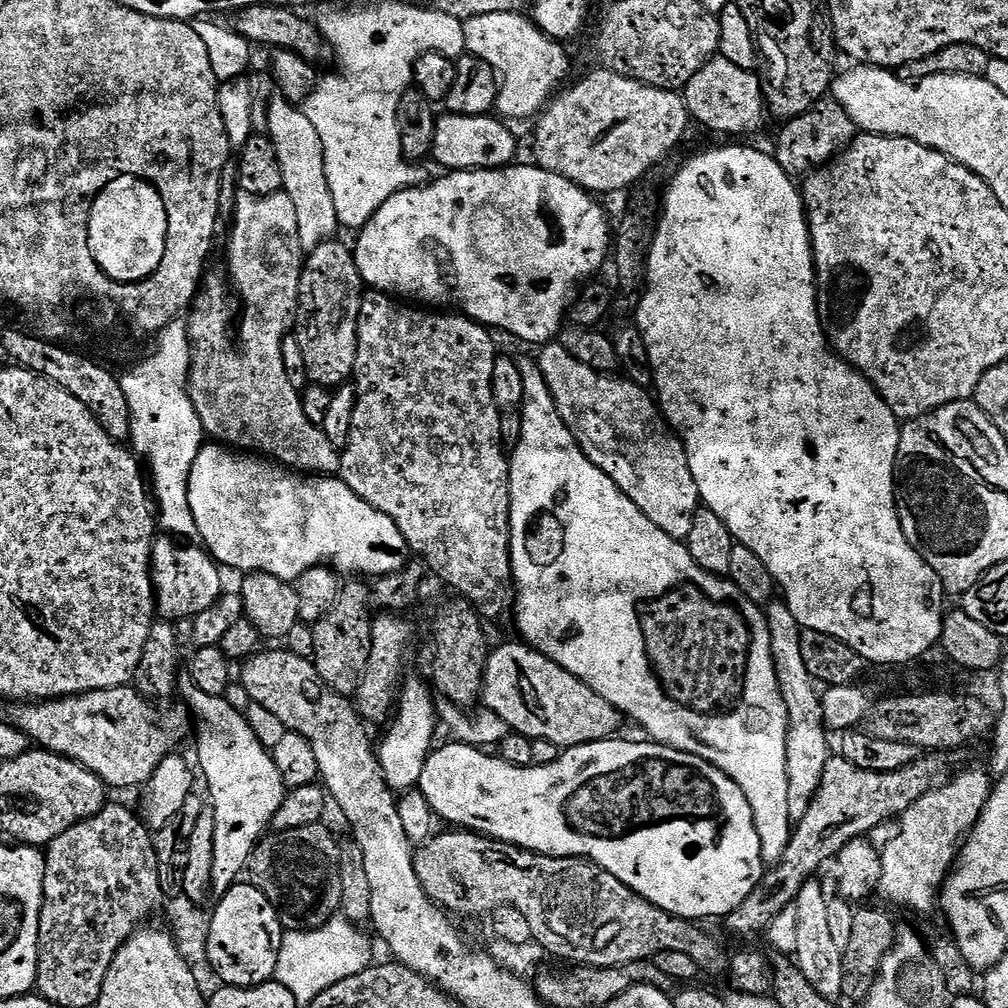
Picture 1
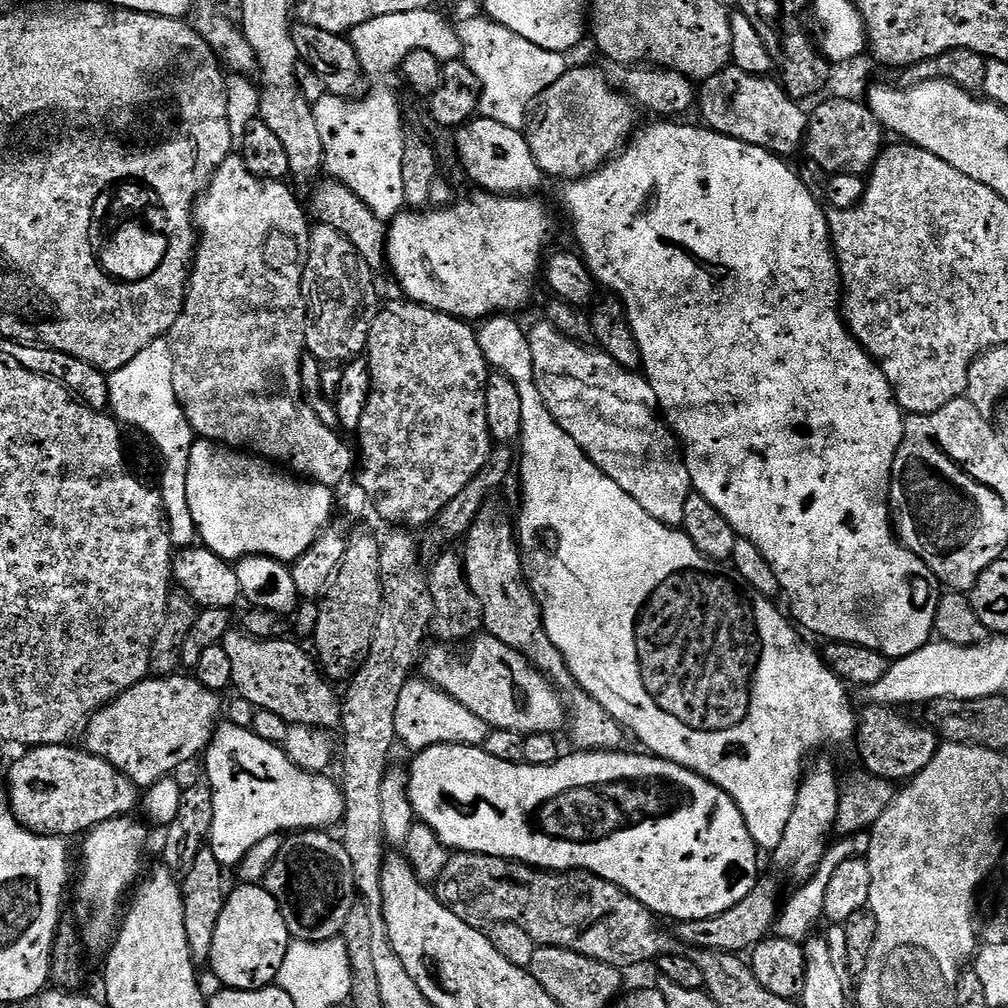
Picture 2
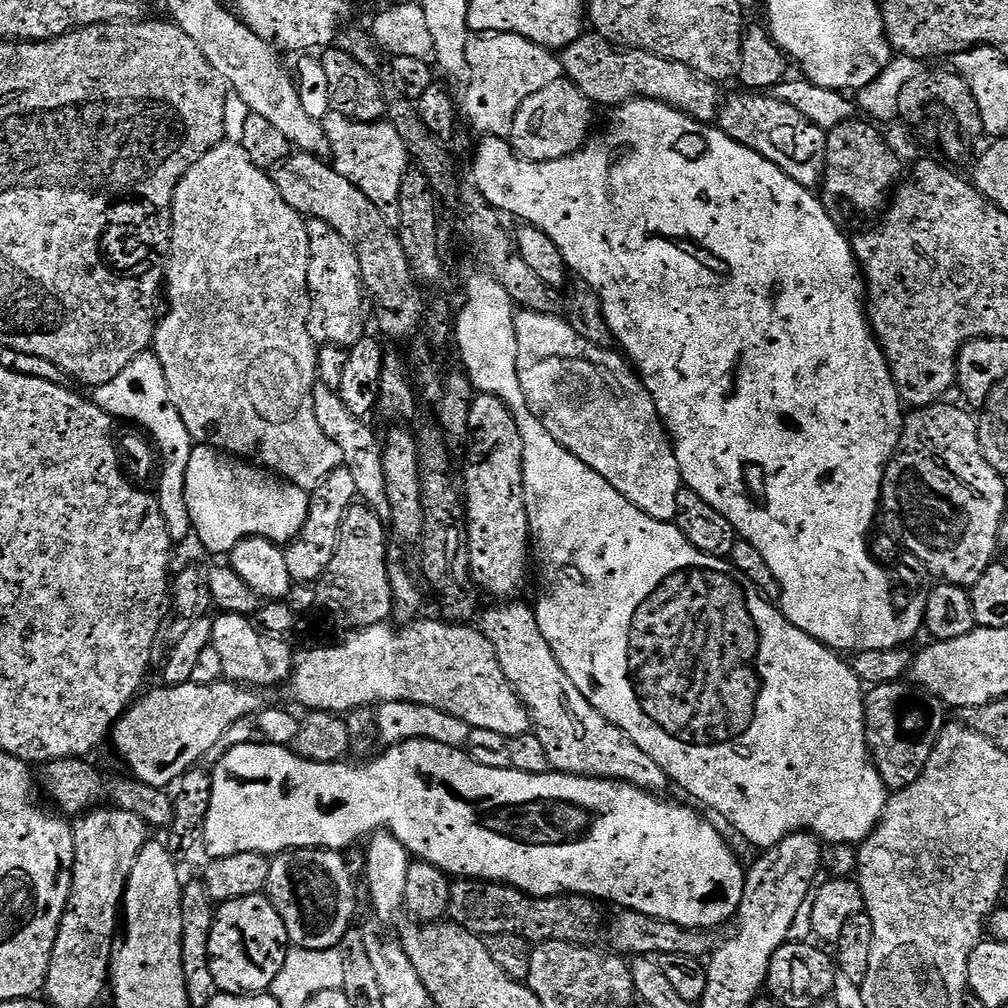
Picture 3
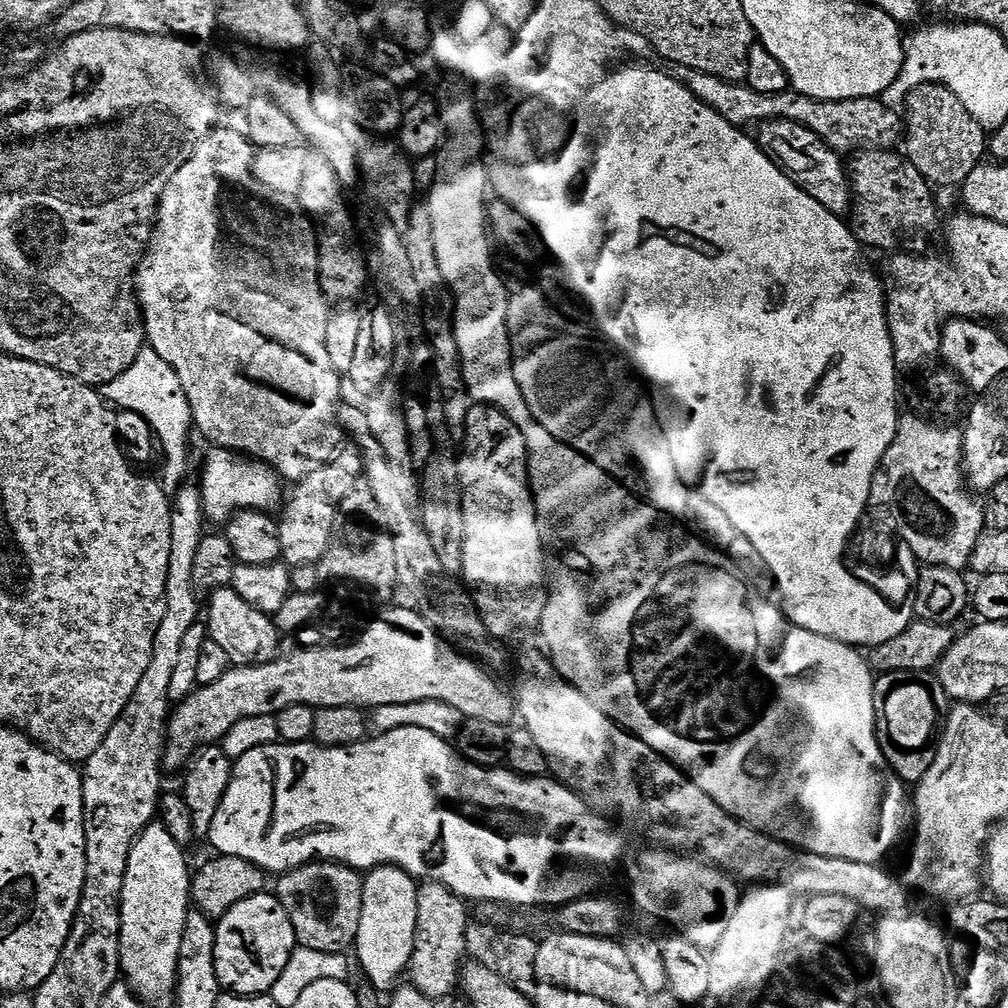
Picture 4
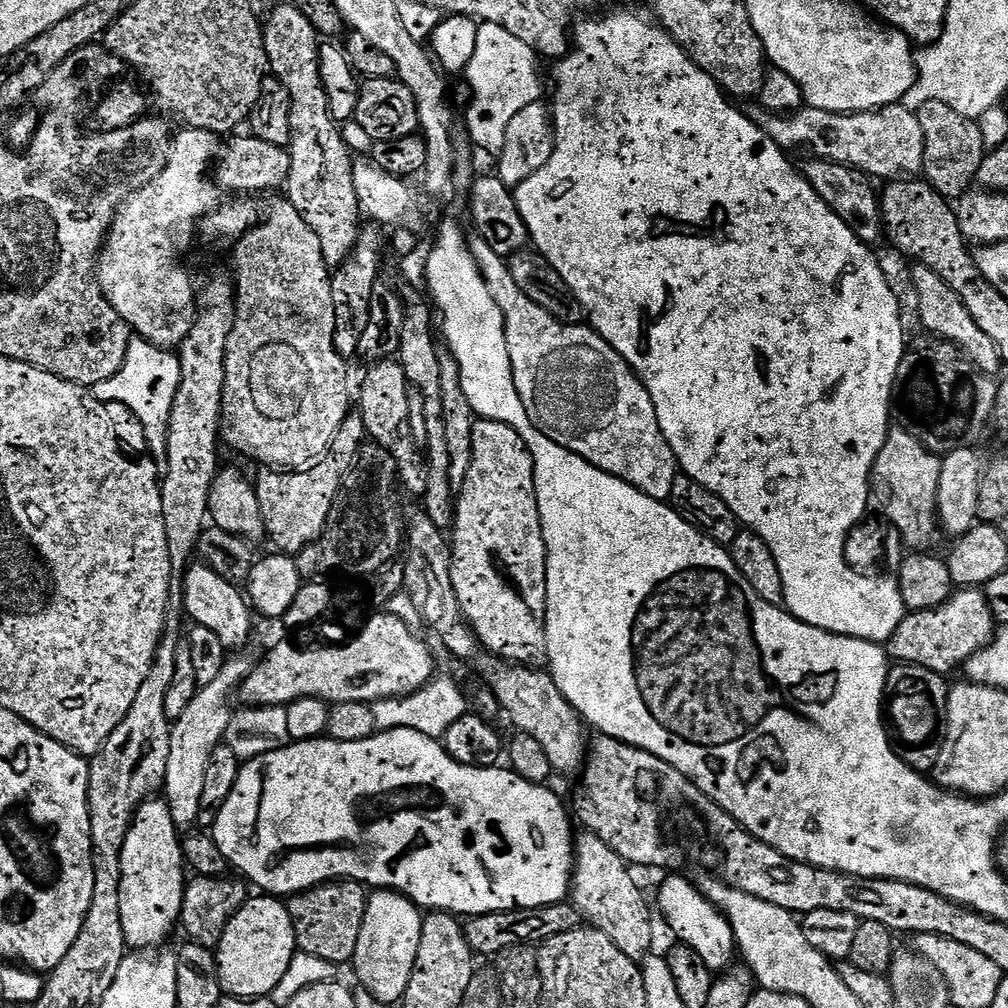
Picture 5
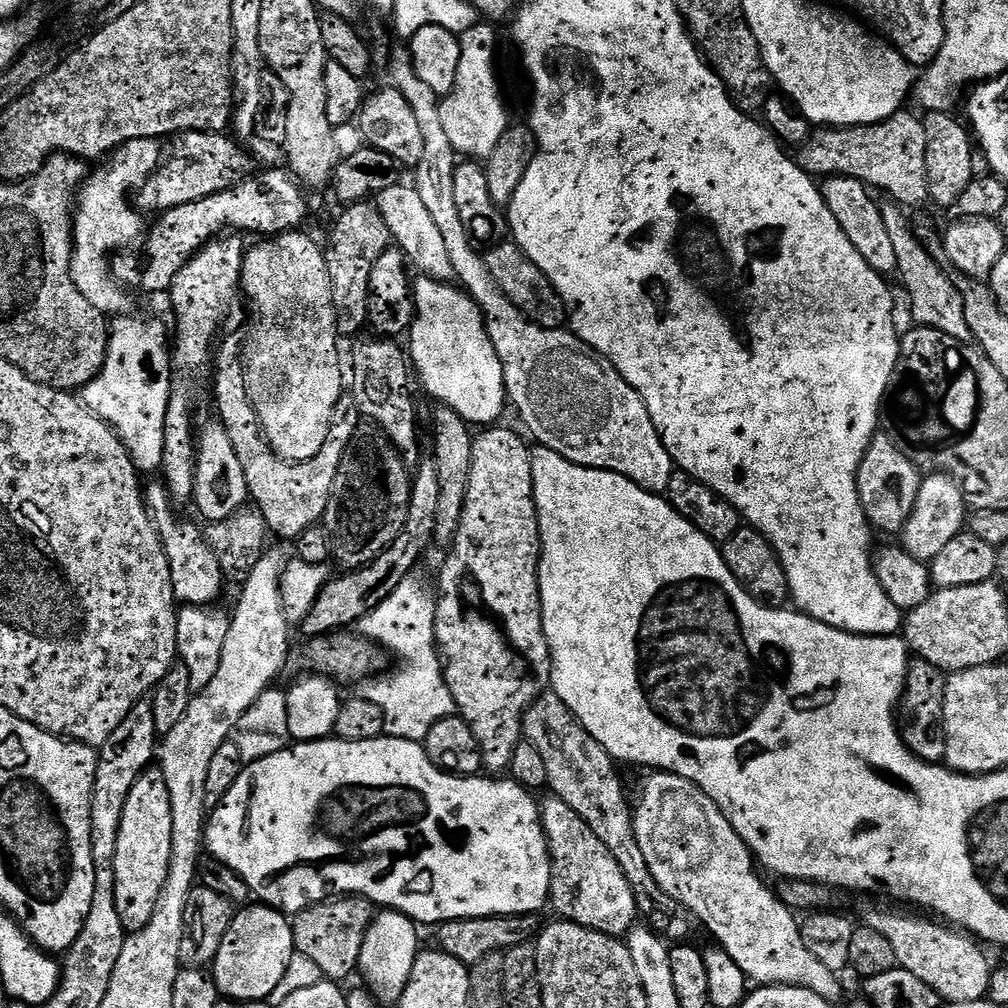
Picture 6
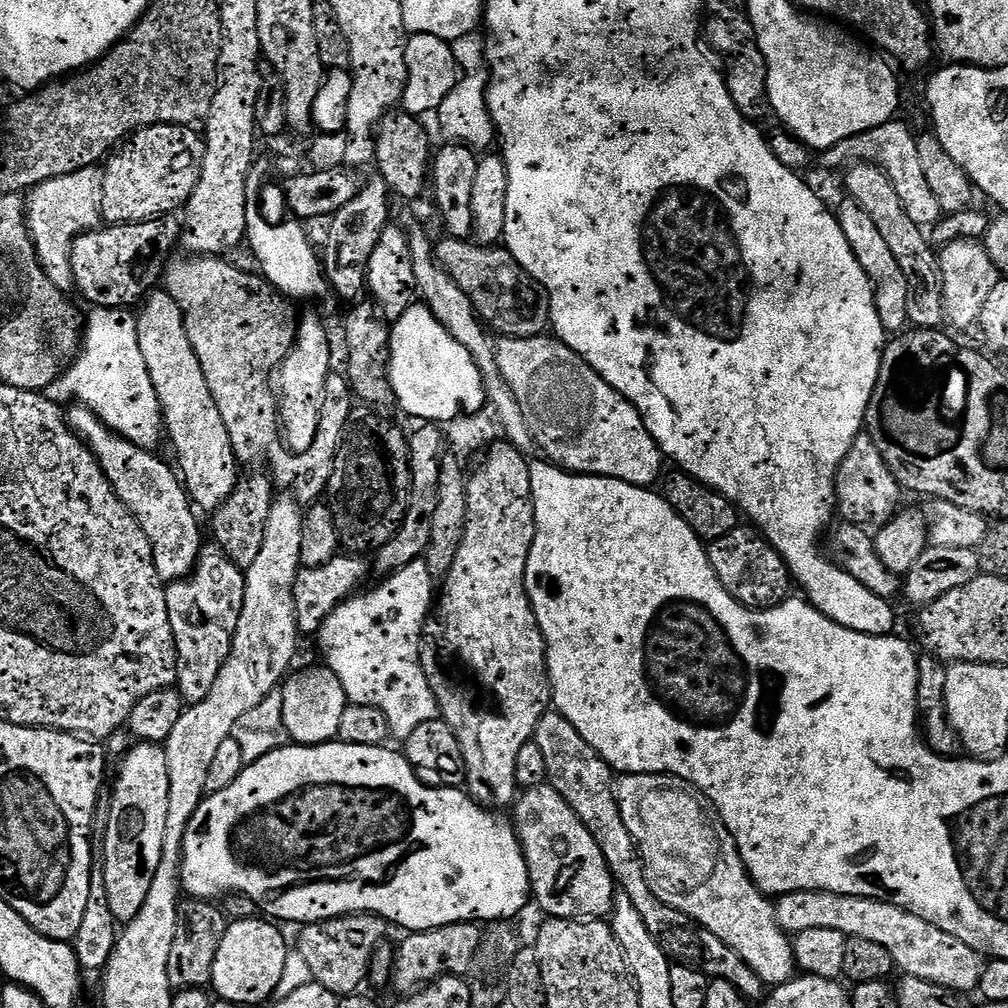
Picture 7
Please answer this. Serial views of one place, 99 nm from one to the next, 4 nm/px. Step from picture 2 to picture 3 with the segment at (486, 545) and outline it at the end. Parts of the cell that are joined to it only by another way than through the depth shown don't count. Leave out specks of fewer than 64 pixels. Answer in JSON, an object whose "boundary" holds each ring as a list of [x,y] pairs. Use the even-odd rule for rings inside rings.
{"boundary":[[[500,602],[484,616],[484,637],[494,646],[509,684],[528,707],[534,732],[542,740],[551,767],[569,776],[598,776],[601,780],[624,780],[639,788],[661,790],[669,787],[667,774],[630,739],[617,724],[611,724],[570,682],[550,642],[538,626],[536,609],[529,604]]]}

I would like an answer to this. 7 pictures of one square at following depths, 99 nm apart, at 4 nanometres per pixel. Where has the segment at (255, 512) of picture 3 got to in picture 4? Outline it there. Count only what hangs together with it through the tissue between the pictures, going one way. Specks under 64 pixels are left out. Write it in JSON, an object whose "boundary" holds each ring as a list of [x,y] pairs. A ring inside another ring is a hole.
{"boundary":[[[212,446],[207,450],[208,457],[204,460],[204,473],[198,479],[198,487],[204,503],[204,515],[211,523],[213,520],[220,526],[227,525],[233,515],[241,510],[271,513],[272,508],[281,507],[286,488],[284,492],[282,478],[269,464],[231,452],[229,448]]]}

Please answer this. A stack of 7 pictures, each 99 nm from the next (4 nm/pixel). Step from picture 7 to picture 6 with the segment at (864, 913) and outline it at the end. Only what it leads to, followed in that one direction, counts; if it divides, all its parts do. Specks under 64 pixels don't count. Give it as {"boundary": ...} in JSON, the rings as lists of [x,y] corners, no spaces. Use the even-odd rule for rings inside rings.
{"boundary":[[[872,912],[866,924],[878,930],[878,934],[890,942],[890,950],[894,950],[897,965],[910,970],[910,974],[915,974],[917,978],[922,978],[922,982],[926,982],[940,995],[941,1001],[948,1003],[949,1000],[953,1006],[959,1006],[964,1002],[978,1002],[987,997],[994,968],[988,965],[983,950],[979,948],[981,945],[967,935],[947,927],[939,928],[928,920],[899,916],[896,912]]]}

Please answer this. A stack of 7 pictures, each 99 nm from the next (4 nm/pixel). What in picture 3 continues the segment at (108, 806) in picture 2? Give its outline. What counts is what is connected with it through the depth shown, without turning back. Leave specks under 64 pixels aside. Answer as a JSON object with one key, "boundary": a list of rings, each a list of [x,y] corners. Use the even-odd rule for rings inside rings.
{"boundary":[[[81,758],[78,760],[54,760],[43,765],[44,788],[48,791],[49,798],[61,808],[57,808],[61,813],[83,814],[97,807],[103,801],[100,799],[108,792],[109,798],[112,799],[109,801],[115,807],[138,814],[138,818],[145,820],[153,829],[171,829],[174,818],[174,799],[165,789],[143,784],[141,780],[129,778],[127,775],[125,775],[126,777],[120,776],[117,780],[112,780],[107,784],[103,774],[94,765],[88,763],[92,762]]]}

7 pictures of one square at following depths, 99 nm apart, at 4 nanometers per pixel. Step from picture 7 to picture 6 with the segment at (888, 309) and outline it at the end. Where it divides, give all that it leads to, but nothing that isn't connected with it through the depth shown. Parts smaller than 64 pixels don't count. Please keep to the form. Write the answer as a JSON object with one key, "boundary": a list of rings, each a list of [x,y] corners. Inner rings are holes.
{"boundary":[[[835,176],[827,177],[820,189],[829,212],[842,227],[843,233],[849,238],[858,254],[861,254],[867,264],[880,275],[888,276],[895,273],[897,266],[895,244],[891,242],[890,234],[886,230],[883,211],[879,203],[876,204],[870,197],[872,194],[867,185],[847,176]]]}

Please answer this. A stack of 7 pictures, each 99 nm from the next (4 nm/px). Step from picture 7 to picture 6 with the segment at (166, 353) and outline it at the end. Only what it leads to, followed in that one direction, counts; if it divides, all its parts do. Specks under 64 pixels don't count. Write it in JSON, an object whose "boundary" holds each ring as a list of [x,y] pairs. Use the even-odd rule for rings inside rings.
{"boundary":[[[212,418],[201,428],[199,425],[196,438],[196,477],[190,489],[190,496],[196,499],[197,510],[208,522],[230,518],[249,503],[250,497],[242,462],[238,462],[238,454],[234,454],[230,434],[219,419]]]}

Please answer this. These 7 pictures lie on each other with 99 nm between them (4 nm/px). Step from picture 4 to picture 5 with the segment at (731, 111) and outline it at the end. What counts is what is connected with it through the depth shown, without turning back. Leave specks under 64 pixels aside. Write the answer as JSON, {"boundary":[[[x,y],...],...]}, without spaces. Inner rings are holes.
{"boundary":[[[903,102],[875,108],[872,112],[827,112],[804,106],[791,114],[777,114],[759,106],[753,108],[751,122],[769,136],[777,148],[789,153],[805,152],[805,157],[844,165],[865,177],[877,176],[880,182],[912,178],[923,171],[919,118]]]}

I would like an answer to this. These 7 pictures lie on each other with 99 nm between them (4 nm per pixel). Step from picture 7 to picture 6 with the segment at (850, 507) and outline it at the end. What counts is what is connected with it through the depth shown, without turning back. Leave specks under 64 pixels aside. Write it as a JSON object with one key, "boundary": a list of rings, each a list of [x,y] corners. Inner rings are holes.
{"boundary":[[[887,435],[873,436],[856,472],[856,489],[869,525],[873,529],[881,528],[884,532],[900,534],[916,504],[916,490],[922,483],[922,476],[907,455],[895,447],[899,448]]]}

